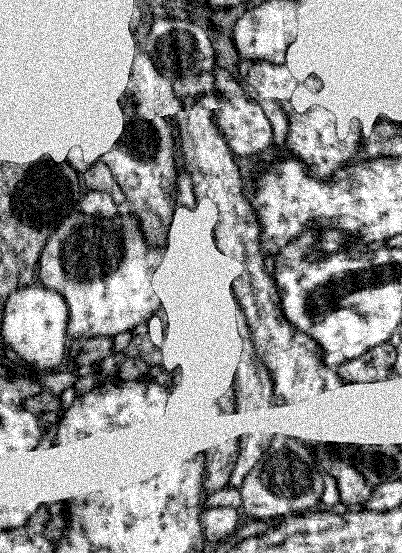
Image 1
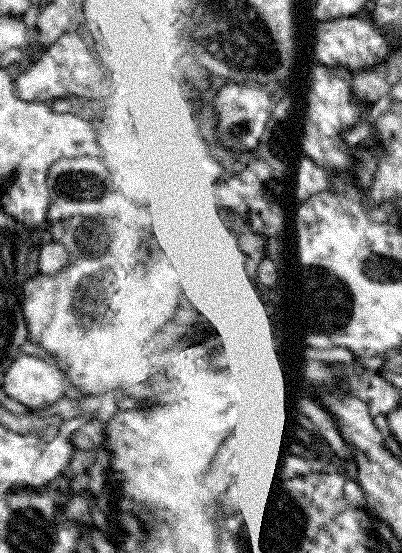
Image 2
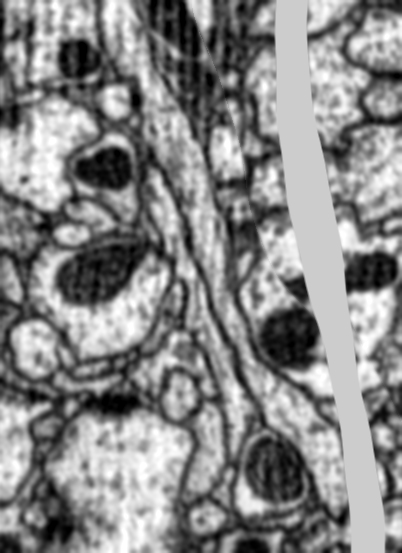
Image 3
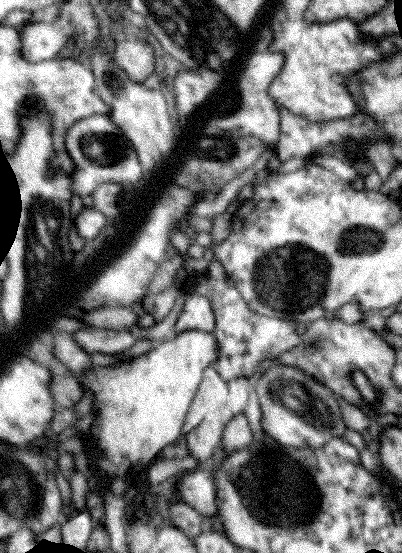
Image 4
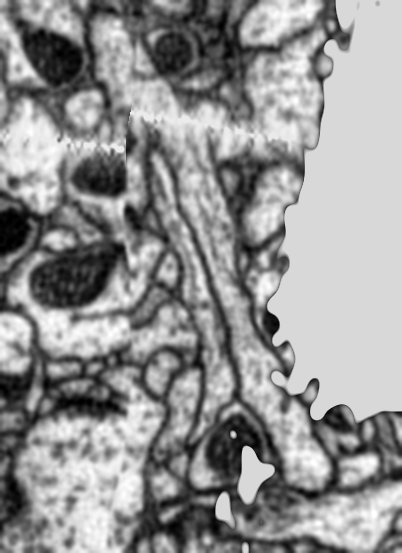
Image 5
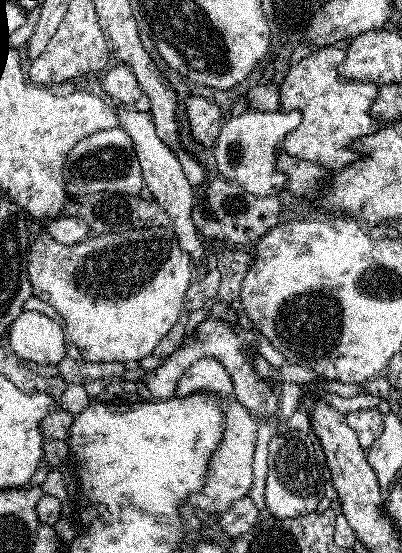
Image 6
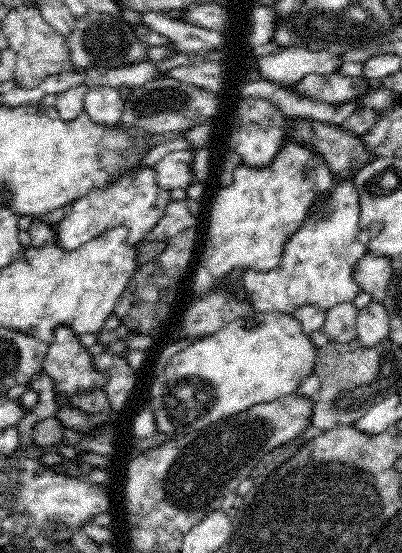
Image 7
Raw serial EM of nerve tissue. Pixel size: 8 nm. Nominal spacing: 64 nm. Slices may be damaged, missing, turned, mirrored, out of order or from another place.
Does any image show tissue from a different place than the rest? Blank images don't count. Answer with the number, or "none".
7

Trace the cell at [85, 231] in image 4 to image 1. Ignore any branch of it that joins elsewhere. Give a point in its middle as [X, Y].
[94, 203]

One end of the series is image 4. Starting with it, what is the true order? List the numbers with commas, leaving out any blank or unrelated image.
4, 2, 6, 3, 5, 1

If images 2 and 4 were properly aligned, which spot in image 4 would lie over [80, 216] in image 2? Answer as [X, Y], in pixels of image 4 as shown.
[114, 185]

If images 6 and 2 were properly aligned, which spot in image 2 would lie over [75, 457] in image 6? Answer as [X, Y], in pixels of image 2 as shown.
[100, 463]

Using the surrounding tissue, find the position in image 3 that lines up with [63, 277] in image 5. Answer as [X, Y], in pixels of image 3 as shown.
[82, 274]

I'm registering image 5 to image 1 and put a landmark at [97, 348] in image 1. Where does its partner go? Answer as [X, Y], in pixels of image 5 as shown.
[64, 370]

